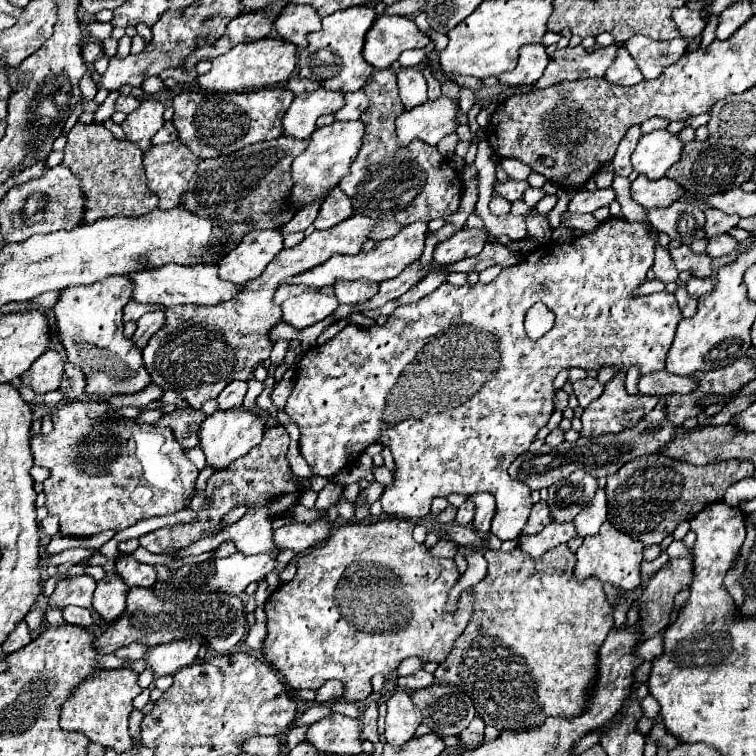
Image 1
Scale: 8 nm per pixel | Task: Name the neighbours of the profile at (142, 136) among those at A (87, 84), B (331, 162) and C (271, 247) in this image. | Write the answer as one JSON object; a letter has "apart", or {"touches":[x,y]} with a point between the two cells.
{"A":"apart","B":"apart","C":"apart"}

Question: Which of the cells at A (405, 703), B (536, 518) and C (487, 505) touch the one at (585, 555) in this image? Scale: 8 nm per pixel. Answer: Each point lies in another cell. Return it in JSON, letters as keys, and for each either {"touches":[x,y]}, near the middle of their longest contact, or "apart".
{"A":"apart","B":"apart","C":"apart"}

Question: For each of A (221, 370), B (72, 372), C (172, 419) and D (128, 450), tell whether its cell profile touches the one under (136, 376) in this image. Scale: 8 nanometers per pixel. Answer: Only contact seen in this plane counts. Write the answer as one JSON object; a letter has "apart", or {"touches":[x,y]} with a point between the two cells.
{"A":{"touches":[145,366]},"B":{"touches":[83,374]},"C":"apart","D":{"touches":[95,398]}}

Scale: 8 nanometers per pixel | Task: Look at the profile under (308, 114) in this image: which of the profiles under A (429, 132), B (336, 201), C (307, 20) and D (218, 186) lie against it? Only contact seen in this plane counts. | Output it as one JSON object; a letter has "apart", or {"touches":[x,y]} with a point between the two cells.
{"A":"apart","B":"apart","C":"apart","D":{"touches":[295,137]}}

